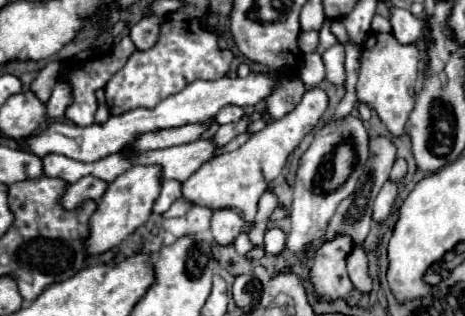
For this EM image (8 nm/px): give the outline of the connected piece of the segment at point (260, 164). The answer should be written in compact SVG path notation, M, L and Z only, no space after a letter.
M313 87L307 89L301 103L287 113L285 117L269 123L259 133L253 133L251 139L231 153L221 153L201 165L183 185L181 185L181 199L189 201L191 205L201 205L209 209L239 209L245 219L253 219L257 213L257 201L263 191L269 187L273 179L285 167L289 153L301 143L301 139L319 123L329 107L329 97L323 89Z

